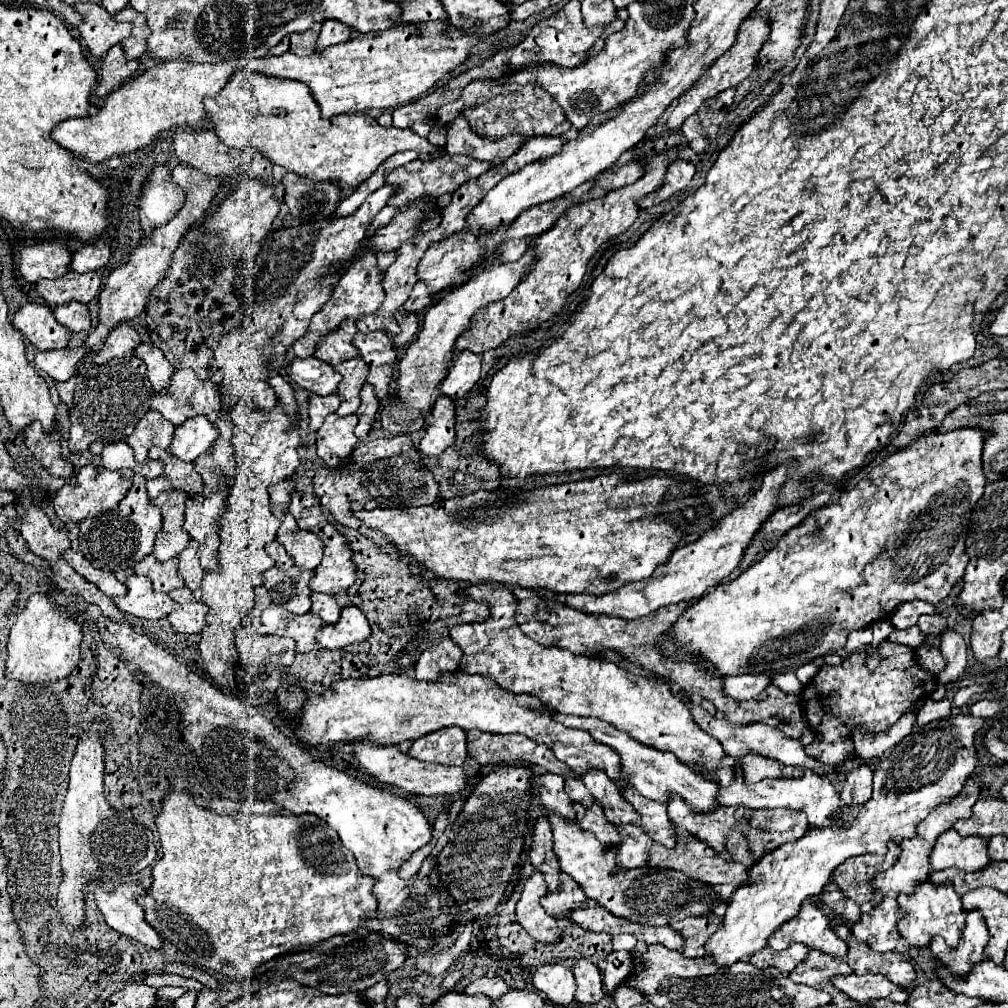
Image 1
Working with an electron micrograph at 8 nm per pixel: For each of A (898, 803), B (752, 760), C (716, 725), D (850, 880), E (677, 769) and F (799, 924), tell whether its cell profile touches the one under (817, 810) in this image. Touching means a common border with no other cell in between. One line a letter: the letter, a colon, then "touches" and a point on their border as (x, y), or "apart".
A: touches (832, 817)
B: touches (759, 781)
C: touches (732, 756)
D: apart
E: touches (718, 790)
F: apart

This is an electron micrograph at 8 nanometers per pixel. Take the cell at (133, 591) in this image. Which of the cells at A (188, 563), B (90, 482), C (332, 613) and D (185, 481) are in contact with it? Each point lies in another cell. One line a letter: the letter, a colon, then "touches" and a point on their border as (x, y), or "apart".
A: apart
B: apart
C: apart
D: apart

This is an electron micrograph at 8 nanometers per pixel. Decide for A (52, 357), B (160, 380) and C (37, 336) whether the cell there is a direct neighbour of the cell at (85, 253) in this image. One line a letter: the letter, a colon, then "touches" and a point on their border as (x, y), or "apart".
A: apart
B: apart
C: apart

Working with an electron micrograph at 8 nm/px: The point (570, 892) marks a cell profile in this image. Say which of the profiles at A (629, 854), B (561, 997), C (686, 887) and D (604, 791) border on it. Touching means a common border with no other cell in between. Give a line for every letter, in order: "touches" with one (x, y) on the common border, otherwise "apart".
A: apart
B: apart
C: touches (580, 887)
D: apart

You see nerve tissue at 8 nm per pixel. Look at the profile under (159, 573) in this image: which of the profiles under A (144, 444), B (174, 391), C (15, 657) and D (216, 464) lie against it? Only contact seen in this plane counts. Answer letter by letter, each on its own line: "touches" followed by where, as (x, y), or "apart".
A: apart
B: apart
C: apart
D: apart

